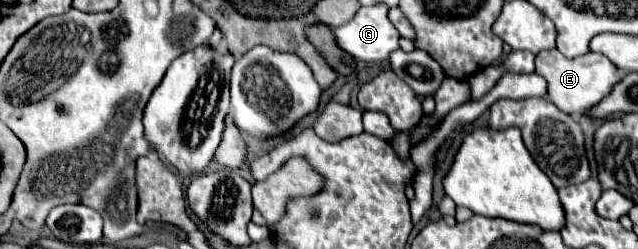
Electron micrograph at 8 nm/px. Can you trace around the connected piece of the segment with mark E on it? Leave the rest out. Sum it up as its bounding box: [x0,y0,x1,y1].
[536,49,622,115]

